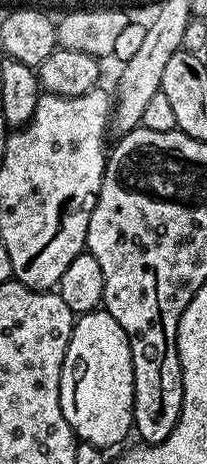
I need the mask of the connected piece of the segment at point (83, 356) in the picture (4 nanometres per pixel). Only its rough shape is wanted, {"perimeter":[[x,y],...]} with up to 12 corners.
{"perimeter":[[104,308],[77,315],[60,372],[71,435],[121,447],[133,358]]}

